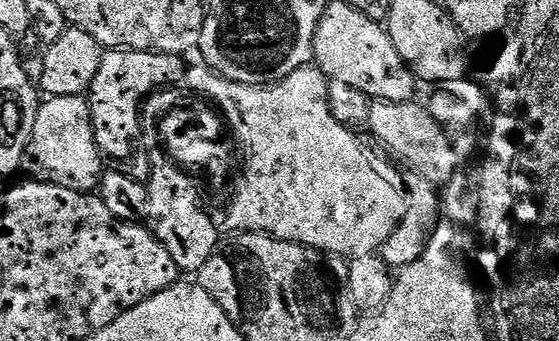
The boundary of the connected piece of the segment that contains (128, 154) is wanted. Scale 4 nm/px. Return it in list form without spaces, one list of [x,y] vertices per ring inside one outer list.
[[[106,49],[100,60],[98,75],[87,95],[94,136],[102,155],[115,161],[115,168],[146,183],[151,173],[150,151],[143,144],[139,108],[143,98],[157,86],[180,83],[187,69],[186,59],[175,53],[149,50]]]

